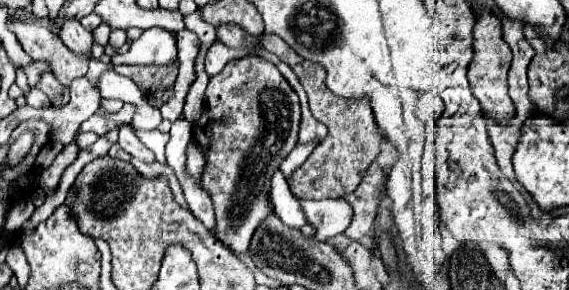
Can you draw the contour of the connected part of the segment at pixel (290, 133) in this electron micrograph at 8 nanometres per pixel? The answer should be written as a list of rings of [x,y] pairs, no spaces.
[[[245,56],[241,60],[231,60],[225,68],[209,78],[209,86],[203,98],[203,112],[193,124],[193,140],[201,146],[205,156],[205,170],[201,174],[201,184],[209,192],[215,204],[215,230],[213,236],[227,246],[235,256],[247,252],[251,236],[261,220],[271,212],[271,176],[287,154],[297,144],[297,132],[301,122],[301,108],[295,90],[279,74],[279,70],[261,56]]]

